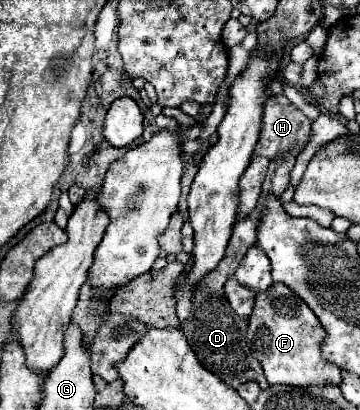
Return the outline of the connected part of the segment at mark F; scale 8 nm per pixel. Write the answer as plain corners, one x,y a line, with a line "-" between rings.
274,282
266,294
258,294
254,312
248,320
248,342
254,358
264,368
268,384
286,384
296,388
340,386
340,368
322,358
322,338
326,332
314,312
284,284

